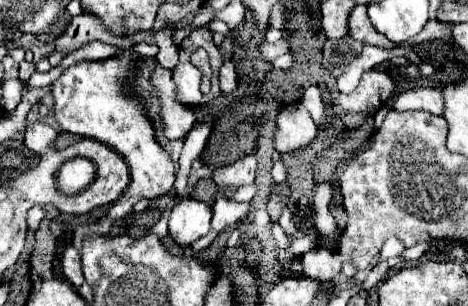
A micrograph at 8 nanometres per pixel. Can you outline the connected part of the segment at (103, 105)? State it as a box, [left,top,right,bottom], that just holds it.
[51,50,175,220]

